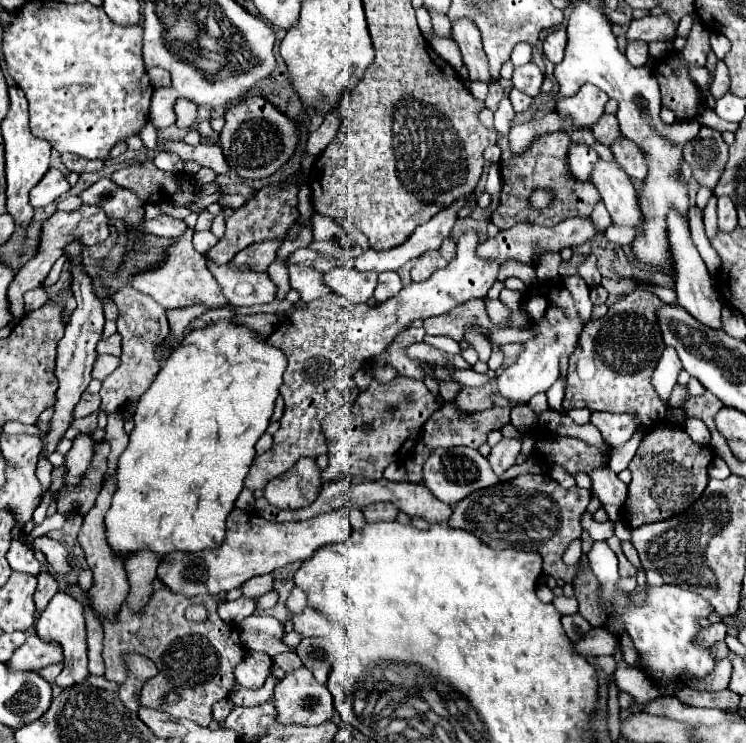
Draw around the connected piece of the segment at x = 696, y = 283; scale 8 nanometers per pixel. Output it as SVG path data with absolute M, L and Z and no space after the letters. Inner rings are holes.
M670 209L668 219L666 219L666 231L668 231L668 245L670 245L670 257L672 257L672 273L674 273L674 285L676 285L676 295L678 303L700 323L706 323L708 327L722 327L720 321L720 309L722 309L722 297L720 291L714 287L714 277L706 271L706 265L696 251L692 237L690 237L690 223L688 217L682 217L680 211Z

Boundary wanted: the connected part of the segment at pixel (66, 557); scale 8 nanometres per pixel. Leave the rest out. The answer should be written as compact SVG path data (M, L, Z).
M42 535L42 537L36 537L30 541L30 549L38 549L46 555L50 567L54 573L64 573L64 575L70 575L72 573L72 565L70 565L70 551L66 549L66 545L50 539L48 535Z

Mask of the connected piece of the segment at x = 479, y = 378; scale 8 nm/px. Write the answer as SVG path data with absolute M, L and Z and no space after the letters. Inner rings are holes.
M456 369L455 373L453 373L453 377L462 385L470 387L480 387L489 381L487 374L477 373L471 369Z

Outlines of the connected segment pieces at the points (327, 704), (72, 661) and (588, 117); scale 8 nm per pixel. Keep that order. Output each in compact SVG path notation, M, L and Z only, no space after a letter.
M306 667L284 675L284 679L274 687L274 707L278 711L278 723L282 725L320 725L332 719L334 701L330 691L320 685Z
M58 591L52 601L48 603L48 607L40 613L40 619L36 623L36 633L44 639L52 639L52 641L60 641L62 649L64 649L64 669L62 673L56 677L56 685L60 687L70 687L76 683L82 683L88 677L88 659L86 659L86 619L84 619L84 605L80 605L74 597L70 597L64 591Z
M584 85L574 97L566 97L558 103L558 113L564 119L570 119L578 127L592 125L604 113L608 95L594 85Z

